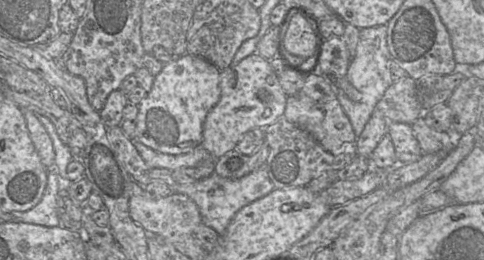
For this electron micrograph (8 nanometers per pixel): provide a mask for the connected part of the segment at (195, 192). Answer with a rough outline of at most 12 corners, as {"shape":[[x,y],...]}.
{"shape":[[266,163],[237,180],[213,173],[173,193],[224,235],[241,208],[274,189]]}

